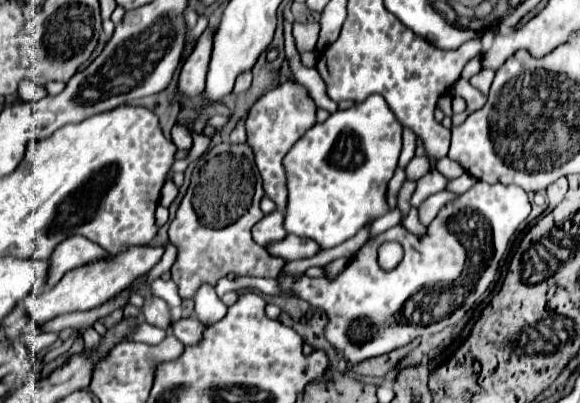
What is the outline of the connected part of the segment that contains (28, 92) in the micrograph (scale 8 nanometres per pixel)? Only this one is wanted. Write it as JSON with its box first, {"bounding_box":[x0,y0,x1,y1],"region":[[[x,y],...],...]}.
{"bounding_box":[18,80,46,102],"region":[[[22,80],[20,86],[18,86],[18,96],[20,96],[24,102],[36,102],[36,100],[44,98],[46,92],[44,92],[44,88],[38,86],[36,82],[32,82],[32,80]]]}

